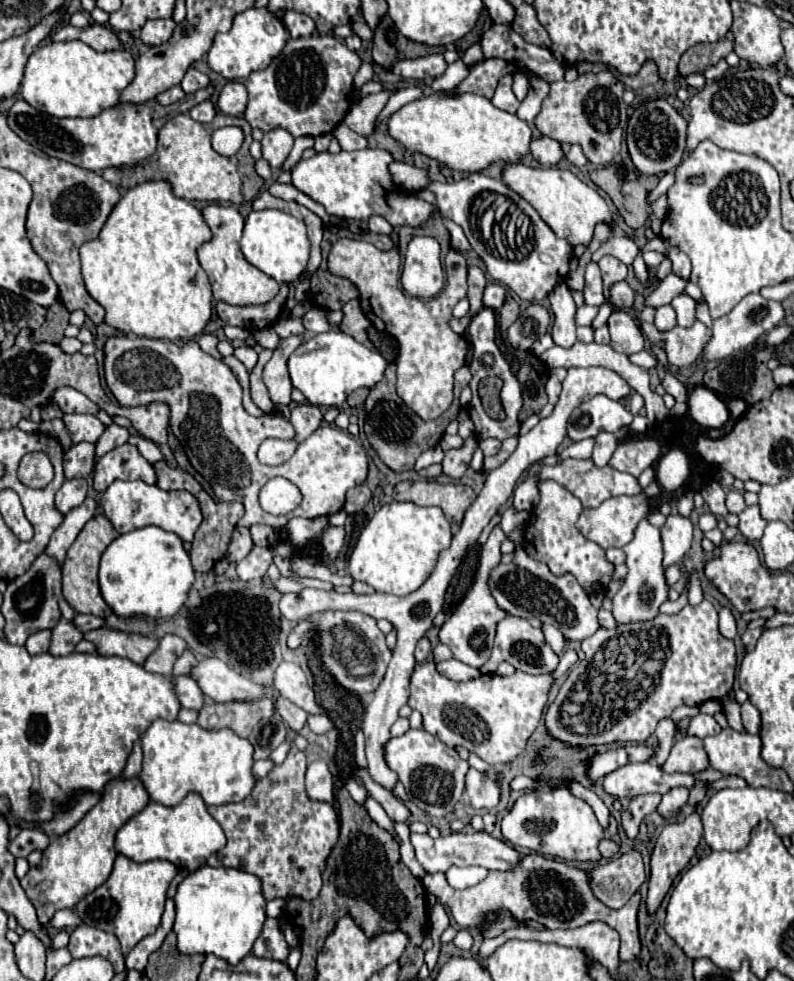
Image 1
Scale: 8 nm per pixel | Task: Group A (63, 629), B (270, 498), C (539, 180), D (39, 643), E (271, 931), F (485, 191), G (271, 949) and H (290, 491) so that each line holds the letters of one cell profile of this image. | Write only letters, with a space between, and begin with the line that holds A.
A
B H
C
D
E G
F

